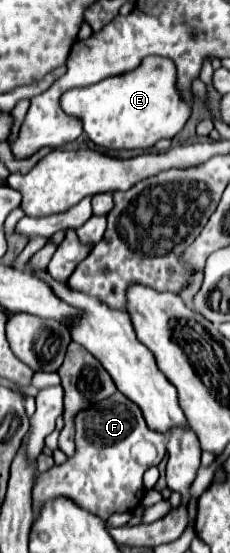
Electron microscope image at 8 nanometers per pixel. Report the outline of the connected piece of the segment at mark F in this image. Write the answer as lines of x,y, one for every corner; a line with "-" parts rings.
116,391
112,397
76,415
76,455
64,465
52,467
48,473
38,473
32,499
44,503
66,497
106,521
112,513
132,511
140,505
146,493
142,473
148,467
158,465
164,453
166,437
150,431
140,407

